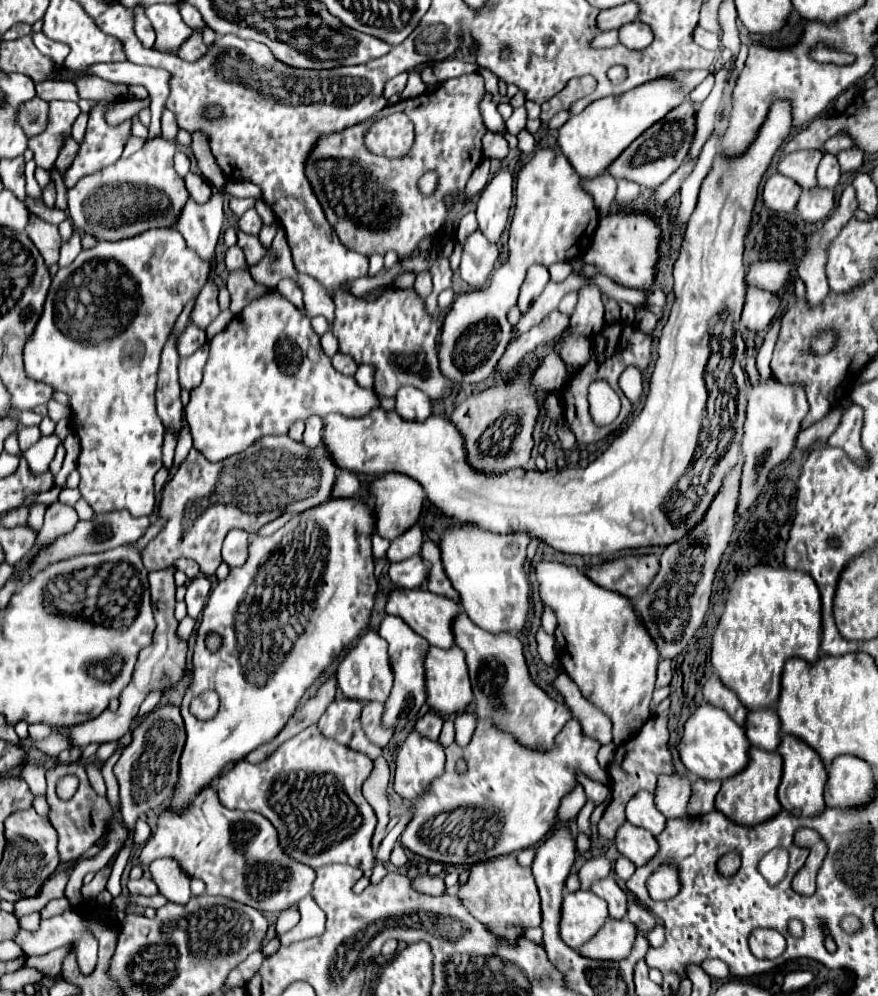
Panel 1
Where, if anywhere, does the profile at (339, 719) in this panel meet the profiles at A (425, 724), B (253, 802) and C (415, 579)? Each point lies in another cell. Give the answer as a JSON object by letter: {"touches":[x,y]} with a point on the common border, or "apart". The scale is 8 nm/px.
{"A":"apart","B":{"touches":[343,744]},"C":"apart"}

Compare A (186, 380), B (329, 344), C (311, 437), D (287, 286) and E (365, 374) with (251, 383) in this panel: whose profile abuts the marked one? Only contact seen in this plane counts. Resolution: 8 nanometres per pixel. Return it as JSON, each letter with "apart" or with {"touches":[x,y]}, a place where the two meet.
{"A":{"touches":[203,368]},"B":{"touches":[322,349]},"C":{"touches":[314,415]},"D":{"touches":[288,300]},"E":{"touches":[359,384]}}

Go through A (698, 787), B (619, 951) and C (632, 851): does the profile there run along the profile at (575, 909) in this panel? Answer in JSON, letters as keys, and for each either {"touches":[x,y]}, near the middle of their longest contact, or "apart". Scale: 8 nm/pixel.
{"A":"apart","B":{"touches":[593,935]},"C":"apart"}

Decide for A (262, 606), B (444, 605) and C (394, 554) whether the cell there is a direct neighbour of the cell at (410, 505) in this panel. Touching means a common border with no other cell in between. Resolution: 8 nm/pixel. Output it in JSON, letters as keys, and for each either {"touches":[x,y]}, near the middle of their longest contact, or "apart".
{"A":{"touches":[373,516]},"B":"apart","C":{"touches":[405,531]}}

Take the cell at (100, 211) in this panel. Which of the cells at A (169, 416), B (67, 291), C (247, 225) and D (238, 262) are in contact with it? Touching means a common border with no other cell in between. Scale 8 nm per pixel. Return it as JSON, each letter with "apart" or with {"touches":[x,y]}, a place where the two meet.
{"A":"apart","B":{"touches":[136,234]},"C":"apart","D":"apart"}

